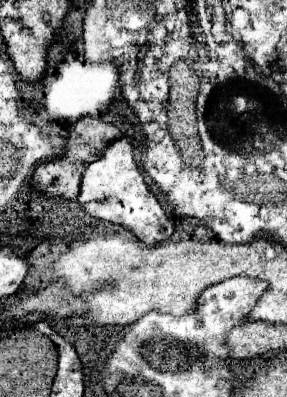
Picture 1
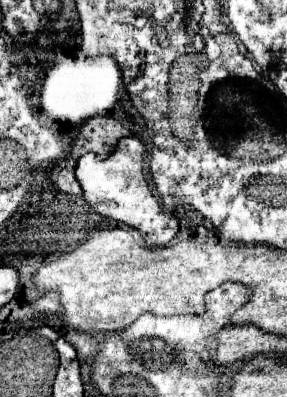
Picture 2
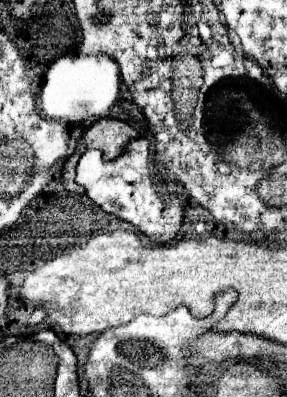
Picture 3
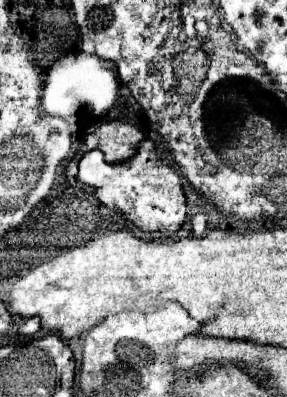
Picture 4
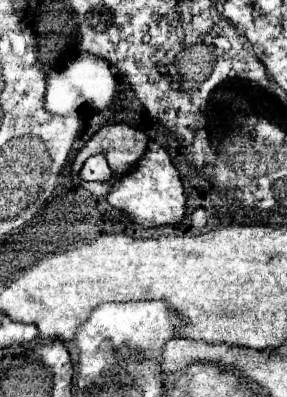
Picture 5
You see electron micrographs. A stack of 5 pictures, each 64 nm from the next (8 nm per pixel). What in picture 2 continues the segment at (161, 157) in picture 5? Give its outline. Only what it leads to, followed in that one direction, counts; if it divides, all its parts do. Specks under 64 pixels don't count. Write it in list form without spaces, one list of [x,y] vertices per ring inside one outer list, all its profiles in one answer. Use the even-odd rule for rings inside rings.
[[[128,136],[116,144],[114,152],[106,160],[98,160],[92,152],[82,156],[76,166],[76,178],[84,190],[84,200],[94,208],[96,214],[136,228],[148,246],[166,246],[178,234],[178,220],[172,212],[162,208],[150,190],[142,172],[142,160],[144,144],[138,138]]]

